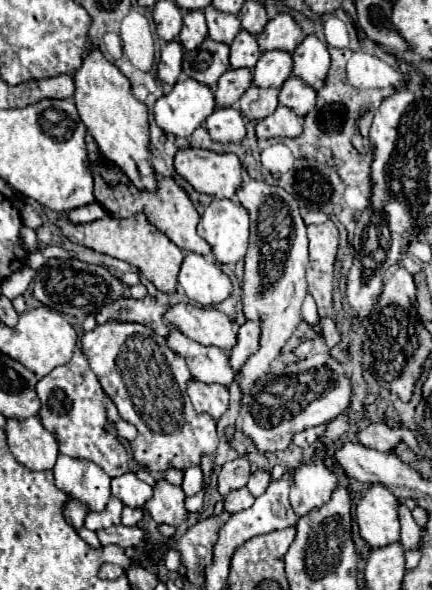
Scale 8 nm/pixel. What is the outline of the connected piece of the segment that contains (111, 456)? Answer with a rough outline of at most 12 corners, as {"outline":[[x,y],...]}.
{"outline":[[77,348],[37,386],[59,452],[111,478],[129,456],[105,392]]}

